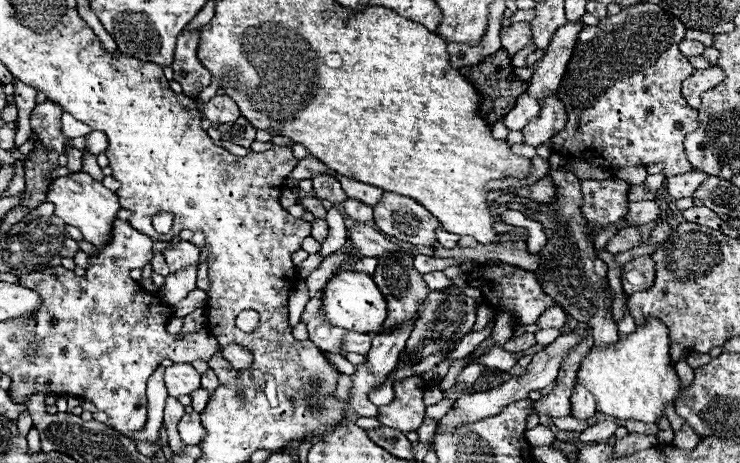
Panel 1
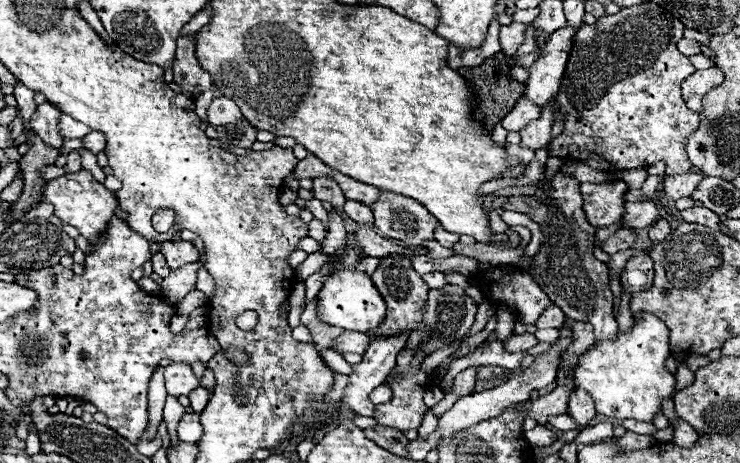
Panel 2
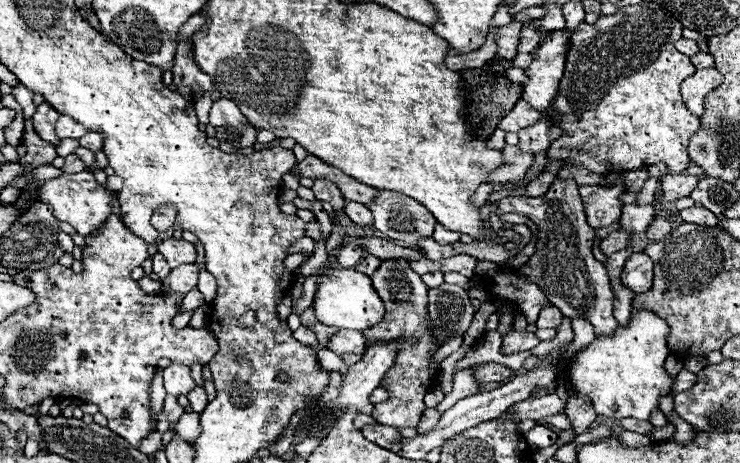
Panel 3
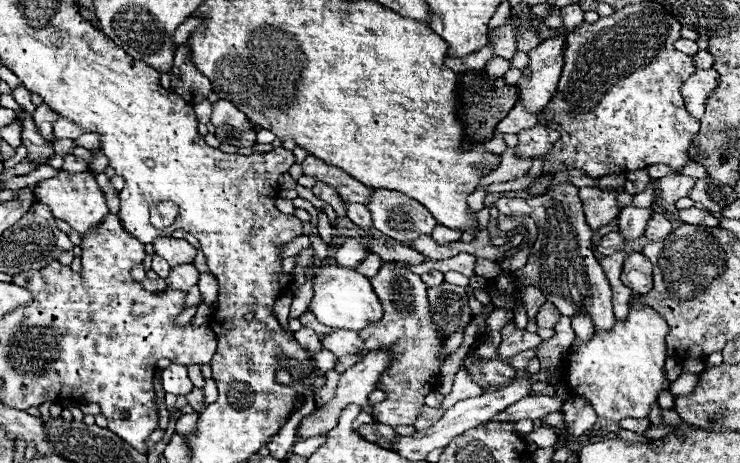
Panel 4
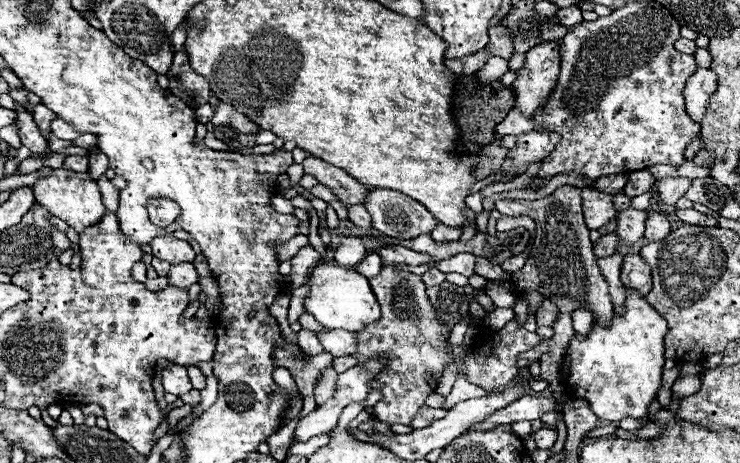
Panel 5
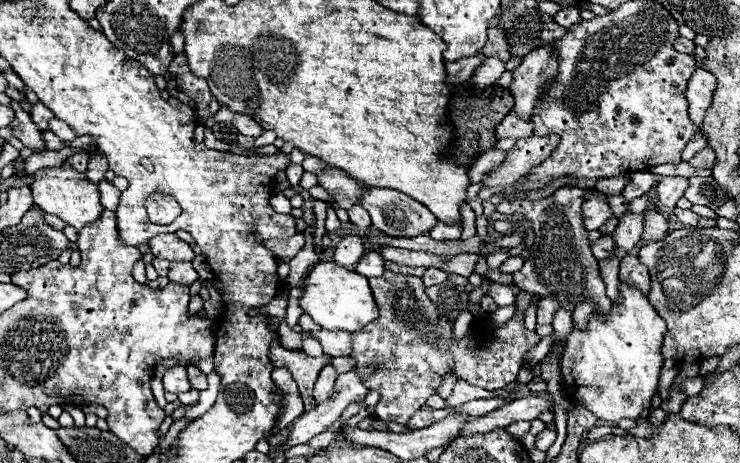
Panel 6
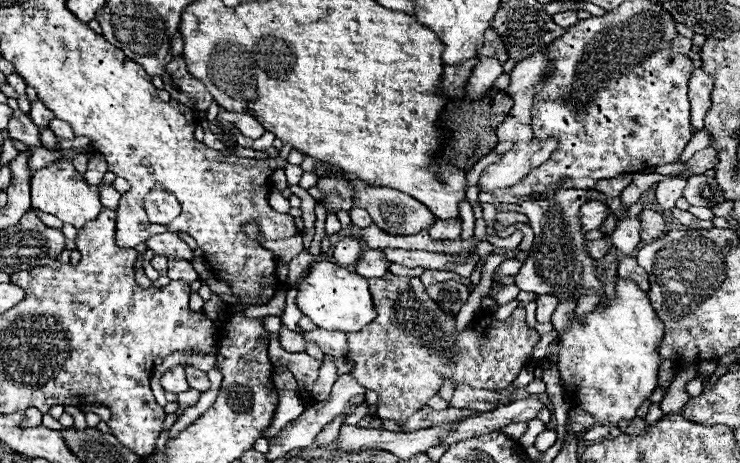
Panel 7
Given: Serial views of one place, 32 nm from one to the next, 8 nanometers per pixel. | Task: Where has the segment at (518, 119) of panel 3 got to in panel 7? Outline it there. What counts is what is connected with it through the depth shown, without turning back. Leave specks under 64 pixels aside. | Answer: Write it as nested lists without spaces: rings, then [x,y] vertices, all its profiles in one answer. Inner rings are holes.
[[[506,116],[502,126],[496,128],[498,140],[530,140],[532,138],[532,126],[530,124],[520,124],[514,116]]]

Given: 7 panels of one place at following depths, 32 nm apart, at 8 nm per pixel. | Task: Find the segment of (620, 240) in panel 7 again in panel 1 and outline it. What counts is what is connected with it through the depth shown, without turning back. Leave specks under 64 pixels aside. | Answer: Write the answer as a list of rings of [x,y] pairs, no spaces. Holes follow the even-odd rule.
[[[640,200],[640,202],[630,202],[630,214],[626,216],[626,220],[632,222],[632,226],[640,228],[656,220],[658,216],[660,216],[660,208],[656,200]]]

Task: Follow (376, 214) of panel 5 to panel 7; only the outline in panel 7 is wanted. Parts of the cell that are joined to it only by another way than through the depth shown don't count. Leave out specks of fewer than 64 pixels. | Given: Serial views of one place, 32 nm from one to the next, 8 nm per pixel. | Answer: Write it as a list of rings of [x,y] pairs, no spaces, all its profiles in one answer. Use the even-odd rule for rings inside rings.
[[[342,172],[356,188],[356,202],[354,206],[362,206],[364,210],[368,210],[368,214],[372,216],[372,222],[386,234],[394,234],[394,236],[412,236],[418,234],[422,230],[428,230],[434,224],[434,214],[430,214],[430,210],[426,210],[426,206],[422,206],[422,202],[410,198],[408,194],[402,194],[398,190],[386,190],[382,186],[366,186],[364,182],[358,182],[358,178],[354,178],[352,174]]]

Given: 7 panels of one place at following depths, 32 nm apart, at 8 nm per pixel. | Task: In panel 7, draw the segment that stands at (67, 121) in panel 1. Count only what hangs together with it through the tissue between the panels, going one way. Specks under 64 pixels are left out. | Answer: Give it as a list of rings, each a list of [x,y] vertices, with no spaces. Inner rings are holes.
[[[52,118],[50,120],[50,126],[48,126],[58,138],[64,138],[64,140],[72,140],[74,138],[74,132],[72,128],[64,122],[64,120],[58,120],[58,118]]]

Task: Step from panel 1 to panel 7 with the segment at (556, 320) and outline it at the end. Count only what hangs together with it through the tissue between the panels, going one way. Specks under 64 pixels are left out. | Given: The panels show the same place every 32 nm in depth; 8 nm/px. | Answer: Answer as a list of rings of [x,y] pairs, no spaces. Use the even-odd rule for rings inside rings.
[[[544,294],[544,296],[538,296],[536,300],[538,304],[538,310],[536,310],[536,320],[542,322],[542,324],[548,324],[550,318],[552,318],[552,312],[556,310],[556,306],[560,304],[560,300],[556,296],[550,296],[550,294]]]

